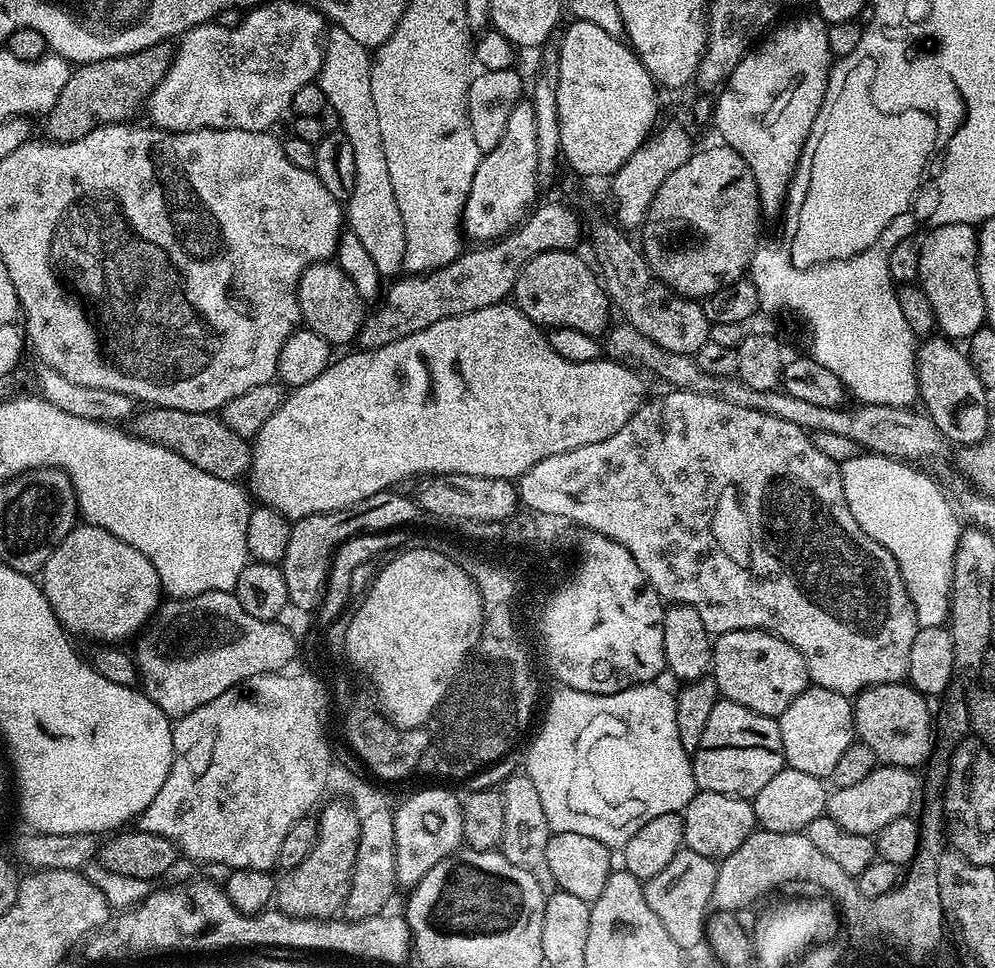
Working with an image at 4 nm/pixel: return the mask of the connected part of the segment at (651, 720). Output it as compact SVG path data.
M659 683L633 684L631 688L615 692L614 694L590 694L579 692L567 686L557 687L556 693L548 700L548 709L544 712L544 721L528 748L528 757L524 760L523 771L534 782L534 790L538 790L538 799L542 801L542 810L546 814L546 822L552 832L566 834L586 834L586 838L598 838L598 842L605 844L610 850L620 850L650 818L658 818L658 814L671 812L683 813L685 806L695 798L697 786L692 773L692 757L682 746L682 738L678 738L678 722L676 721L676 698L670 691L659 688Z

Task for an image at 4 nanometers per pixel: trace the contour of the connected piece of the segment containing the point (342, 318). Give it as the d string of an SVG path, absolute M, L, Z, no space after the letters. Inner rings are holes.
M336 263L311 264L300 276L298 298L301 321L319 337L325 338L330 346L338 348L351 341L353 343L359 337L366 315L366 302Z

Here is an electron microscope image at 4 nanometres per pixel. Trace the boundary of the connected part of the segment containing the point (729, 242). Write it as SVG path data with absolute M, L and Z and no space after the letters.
M719 146L720 148L704 148L693 151L692 156L686 162L682 162L682 166L678 166L678 170L674 170L674 174L670 174L670 178L666 178L666 182L662 182L662 186L658 186L658 190L654 194L654 198L650 202L648 212L645 214L642 227L639 229L639 243L642 245L642 251L646 262L650 266L650 270L661 284L671 288L677 296L686 296L690 300L703 301L705 297L729 287L732 283L745 279L746 273L749 271L752 256L756 253L758 245L761 243L760 237L760 220L762 221L762 213L756 198L756 183L754 182L754 174L750 170L750 166L740 157L740 153L727 146Z

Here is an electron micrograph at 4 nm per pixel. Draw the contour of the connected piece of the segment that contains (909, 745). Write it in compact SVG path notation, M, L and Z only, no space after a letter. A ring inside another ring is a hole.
M907 682L899 684L875 684L865 688L855 697L852 720L856 724L856 736L859 743L870 746L881 765L889 764L895 768L920 770L927 765L932 752L932 712L928 709L926 697Z

